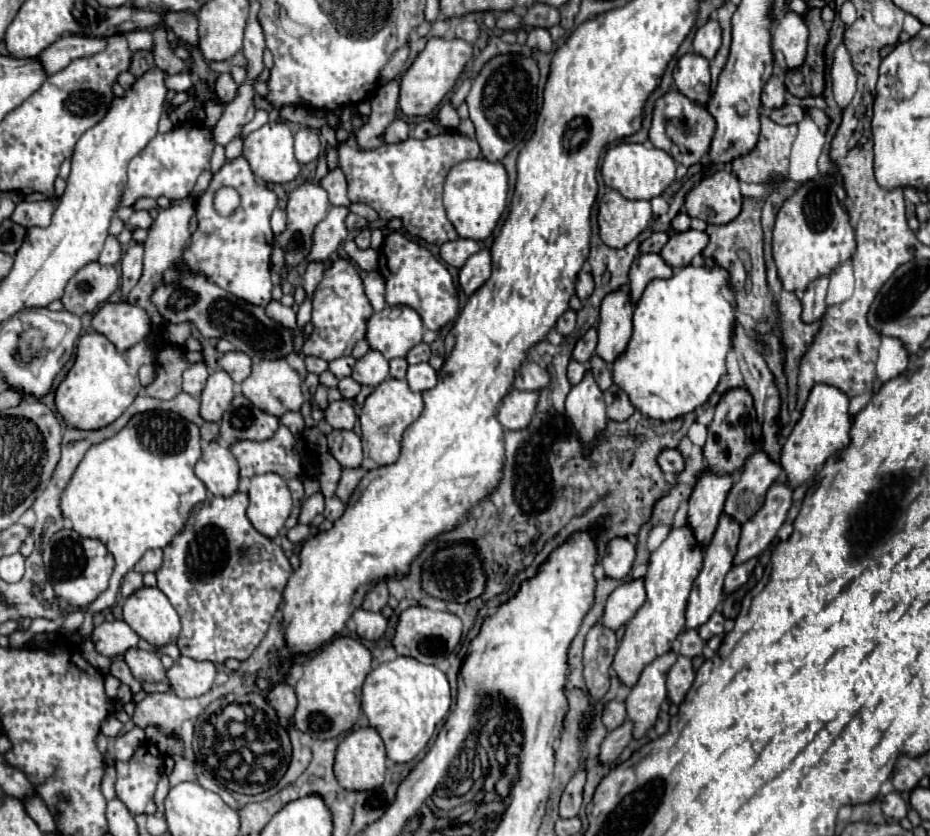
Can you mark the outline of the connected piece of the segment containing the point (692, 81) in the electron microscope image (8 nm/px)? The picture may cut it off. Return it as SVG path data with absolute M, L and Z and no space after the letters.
M683 55L677 61L673 79L677 91L697 101L697 105L705 105L709 101L709 63L701 55Z

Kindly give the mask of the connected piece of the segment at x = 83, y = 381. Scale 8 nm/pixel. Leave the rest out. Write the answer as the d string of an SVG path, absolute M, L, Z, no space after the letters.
M189 323L165 325L161 329L161 337L153 337L153 333L149 333L143 341L139 341L135 347L127 351L119 351L105 335L97 331L85 333L79 339L73 369L67 373L67 377L55 391L57 411L69 427L77 429L101 429L113 423L139 395L141 383L137 371L141 365L153 363L153 349L157 349L157 345L165 345L165 341L169 341L169 345L183 347L183 343L189 339L189 333Z

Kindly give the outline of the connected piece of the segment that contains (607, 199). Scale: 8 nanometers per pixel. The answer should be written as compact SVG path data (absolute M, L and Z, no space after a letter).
M609 189L599 201L599 231L609 247L629 245L653 219L649 201L625 199L619 191Z

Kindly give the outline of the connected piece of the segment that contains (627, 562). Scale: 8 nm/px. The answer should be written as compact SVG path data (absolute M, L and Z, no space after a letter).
M613 537L605 549L603 557L603 567L605 575L613 579L623 579L633 565L635 559L635 547L627 537Z

